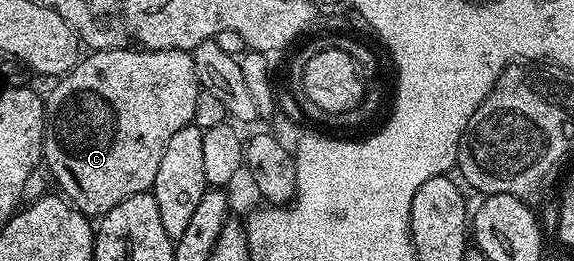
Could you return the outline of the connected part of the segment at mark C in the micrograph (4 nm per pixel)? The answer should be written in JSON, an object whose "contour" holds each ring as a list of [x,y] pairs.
{"contour":[[[127,48],[95,50],[87,55],[69,74],[61,75],[50,95],[45,95],[46,139],[42,141],[42,162],[54,173],[55,180],[66,186],[67,195],[78,193],[79,210],[101,216],[116,208],[120,200],[128,200],[128,196],[153,191],[168,140],[194,121],[200,87],[194,59],[184,50]]]}

